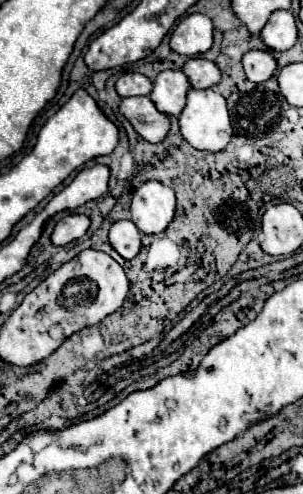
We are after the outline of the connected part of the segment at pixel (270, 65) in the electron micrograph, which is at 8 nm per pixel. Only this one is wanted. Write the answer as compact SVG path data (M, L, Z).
M247 51L243 57L243 67L245 67L245 75L249 81L255 83L263 83L269 77L273 77L275 69L277 69L277 61L273 59L273 55L269 51Z

